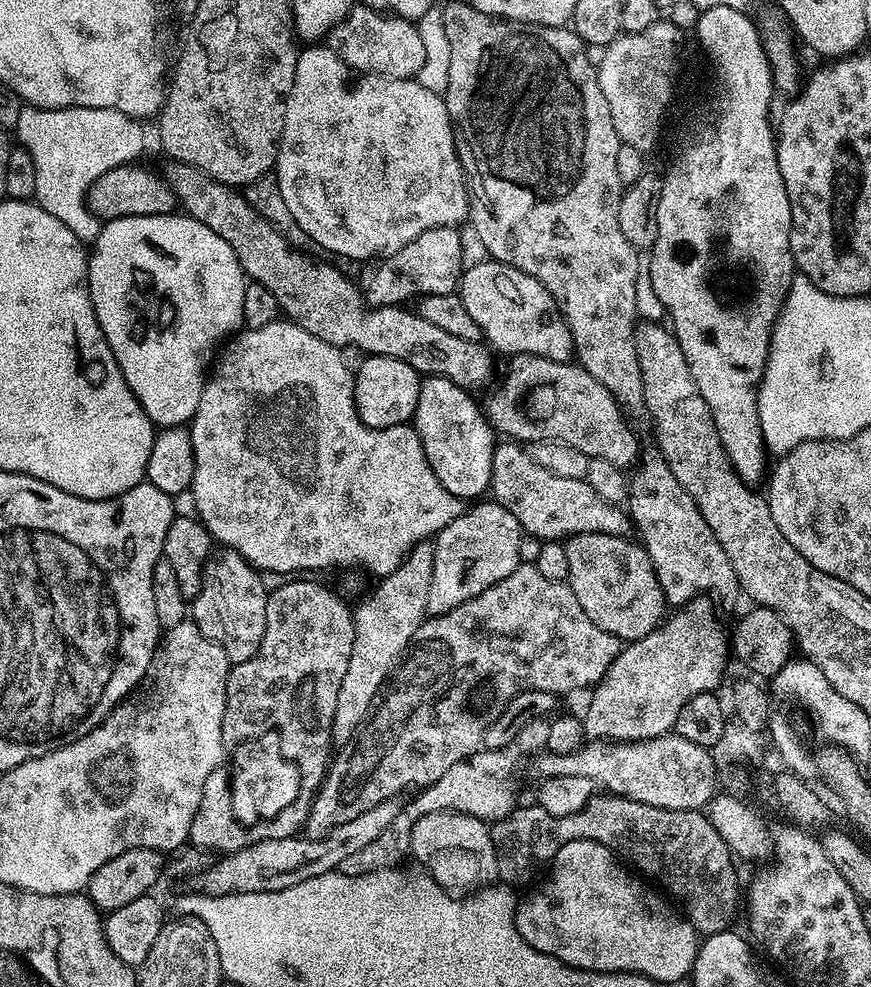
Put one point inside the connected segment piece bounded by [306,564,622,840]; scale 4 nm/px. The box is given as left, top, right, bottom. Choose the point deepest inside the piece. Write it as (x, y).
(462, 668)

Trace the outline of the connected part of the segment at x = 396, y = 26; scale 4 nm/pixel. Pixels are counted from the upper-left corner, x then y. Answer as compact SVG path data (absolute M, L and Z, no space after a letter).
M357 2L348 11L348 17L332 27L332 31L326 37L326 44L334 50L334 54L338 54L338 58L342 58L342 62L346 62L346 66L351 68L353 73L389 76L391 80L413 79L422 68L422 62L426 60L421 34L413 21L403 20L401 16L393 16L387 12L379 12L377 8L371 8L362 2Z

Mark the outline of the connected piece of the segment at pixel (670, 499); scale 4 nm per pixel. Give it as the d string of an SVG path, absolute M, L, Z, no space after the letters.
M655 451L652 452L646 453L645 456L643 453L635 469L636 477L634 475L631 477L626 511L634 525L635 535L640 535L639 543L648 555L665 601L669 605L687 606L705 594L712 598L717 596L720 600L734 599L738 596L738 585L734 566L730 566L730 558L726 558L722 546L718 546L718 538L714 538L714 530L706 526L706 518L702 518L698 506L694 506L694 498L690 498L690 494L682 490L682 482L678 482L678 478L670 474L670 466L666 466L664 457Z

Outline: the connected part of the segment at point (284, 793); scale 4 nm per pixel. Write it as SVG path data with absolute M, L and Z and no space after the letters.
M276 729L252 736L233 749L230 756L230 779L231 806L235 818L248 828L286 812L296 800L300 785L297 766L285 758L281 736Z

